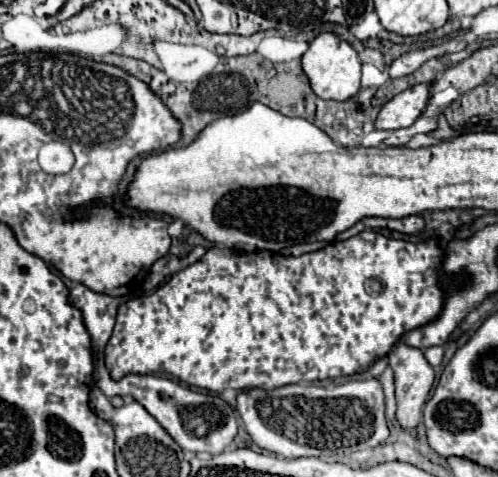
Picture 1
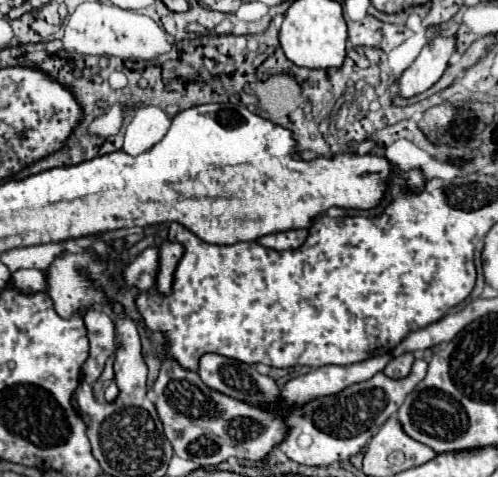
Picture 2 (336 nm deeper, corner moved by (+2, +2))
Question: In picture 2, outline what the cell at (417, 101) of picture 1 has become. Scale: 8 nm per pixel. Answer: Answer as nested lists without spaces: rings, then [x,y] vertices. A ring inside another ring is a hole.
[[[435,36],[417,56],[417,60],[399,78],[399,96],[413,98],[429,90],[445,72],[451,54],[455,52],[455,40]]]

